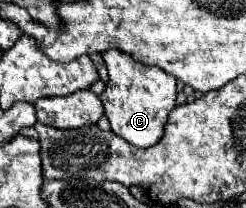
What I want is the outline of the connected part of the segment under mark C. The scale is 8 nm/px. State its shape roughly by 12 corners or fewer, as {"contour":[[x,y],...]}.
{"contour":[[117,49],[101,55],[111,131],[155,145],[177,79]]}

